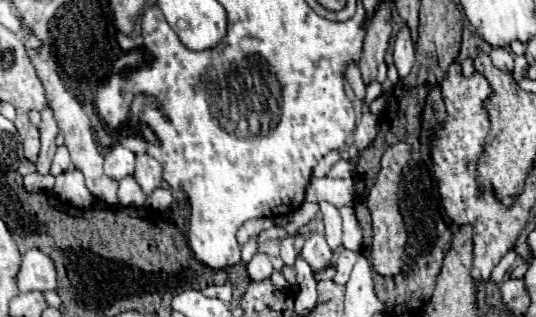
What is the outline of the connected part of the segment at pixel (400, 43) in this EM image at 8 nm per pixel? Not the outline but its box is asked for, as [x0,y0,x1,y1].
[394,24,414,78]

